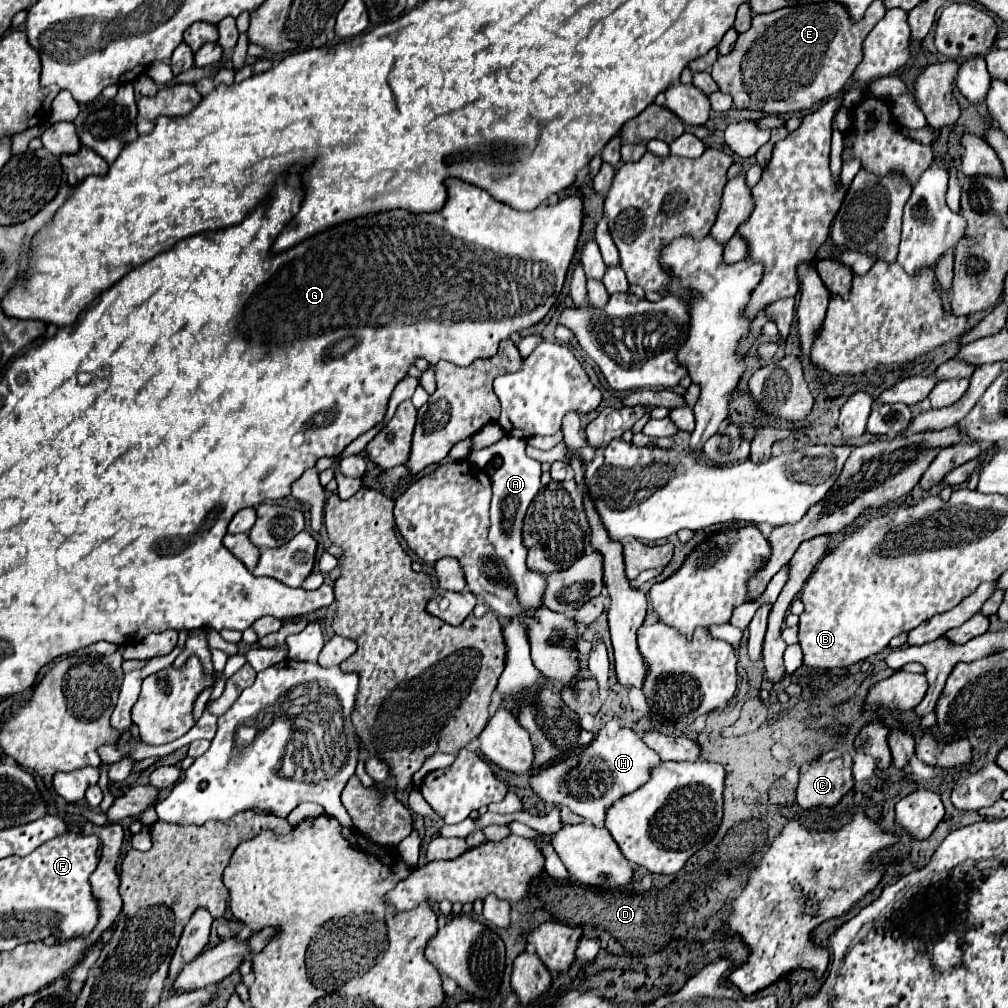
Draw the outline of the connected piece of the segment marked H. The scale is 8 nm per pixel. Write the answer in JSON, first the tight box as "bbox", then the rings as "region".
{"bbox":[530,728,660,826],"region":[[[602,728],[584,752],[530,776],[530,786],[544,802],[568,806],[574,814],[580,814],[588,822],[602,826],[612,804],[644,786],[650,780],[650,772],[660,764],[660,756],[646,746],[634,730],[622,728],[614,738],[610,738]]]}

